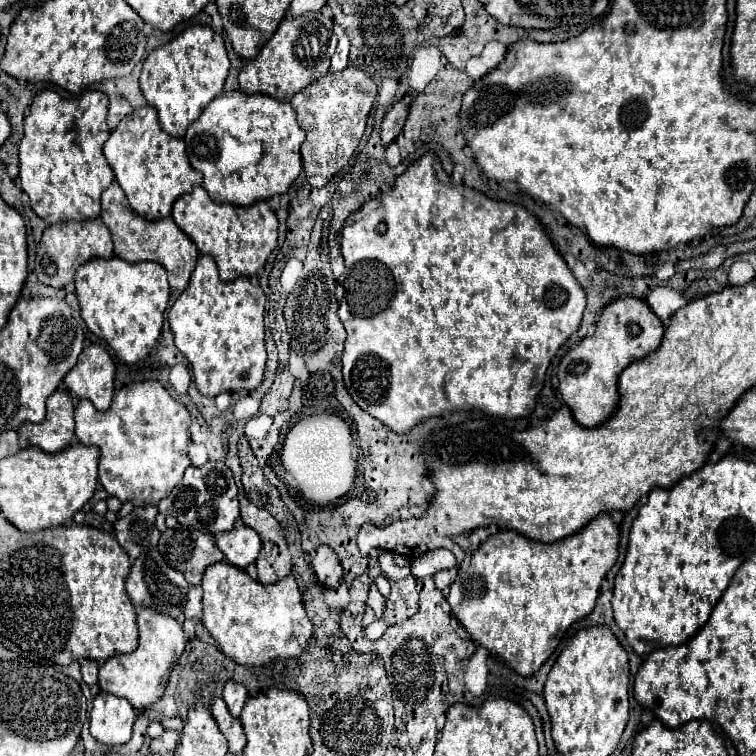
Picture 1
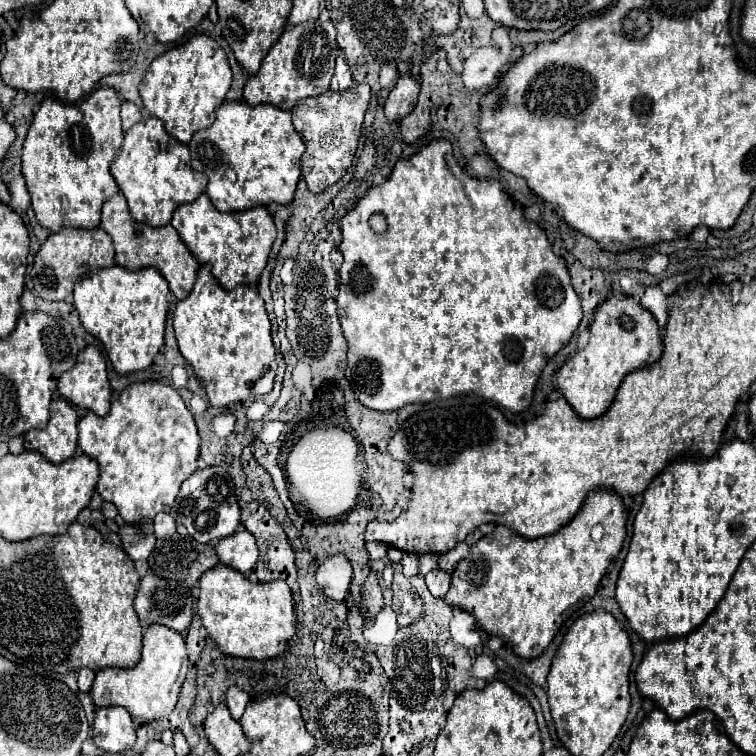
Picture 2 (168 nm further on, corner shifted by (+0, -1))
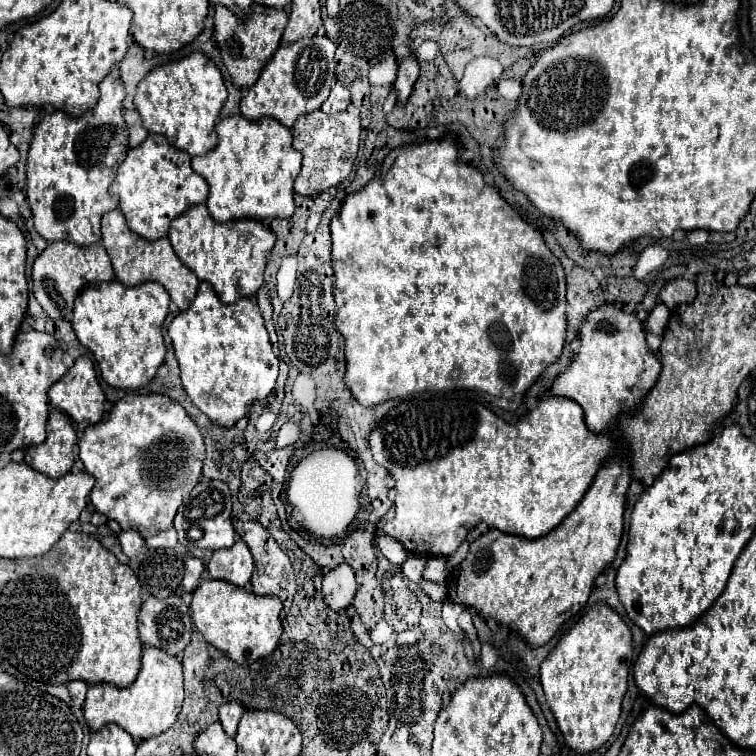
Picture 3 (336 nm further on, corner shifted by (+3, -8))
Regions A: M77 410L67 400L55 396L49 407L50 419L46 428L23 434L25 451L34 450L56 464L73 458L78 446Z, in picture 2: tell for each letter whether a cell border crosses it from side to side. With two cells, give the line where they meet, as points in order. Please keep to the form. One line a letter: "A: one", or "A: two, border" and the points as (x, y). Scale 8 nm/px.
A: one

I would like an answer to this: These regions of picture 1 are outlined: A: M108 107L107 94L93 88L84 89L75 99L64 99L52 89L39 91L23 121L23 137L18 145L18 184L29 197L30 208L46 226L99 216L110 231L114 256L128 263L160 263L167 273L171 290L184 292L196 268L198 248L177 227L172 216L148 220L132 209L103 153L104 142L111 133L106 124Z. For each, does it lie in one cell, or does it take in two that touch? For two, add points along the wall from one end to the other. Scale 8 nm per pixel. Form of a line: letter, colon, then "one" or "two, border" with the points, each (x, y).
A: two, border (114, 180), (100, 193), (99, 215)

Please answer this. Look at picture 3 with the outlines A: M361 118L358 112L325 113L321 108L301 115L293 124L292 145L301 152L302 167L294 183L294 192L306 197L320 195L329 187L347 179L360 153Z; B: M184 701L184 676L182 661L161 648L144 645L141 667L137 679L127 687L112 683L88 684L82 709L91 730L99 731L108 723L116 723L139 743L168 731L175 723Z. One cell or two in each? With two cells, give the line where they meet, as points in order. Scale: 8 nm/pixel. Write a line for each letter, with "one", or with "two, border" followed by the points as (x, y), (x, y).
A: one
B: one

